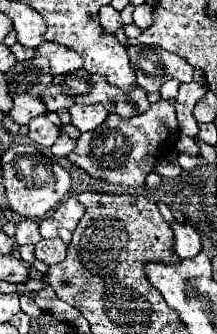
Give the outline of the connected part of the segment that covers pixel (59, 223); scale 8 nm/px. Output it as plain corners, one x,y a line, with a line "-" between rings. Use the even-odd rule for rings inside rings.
70,196
66,202
58,206
58,210
52,216
40,222
40,236
42,238
60,238
66,244
70,244
72,232
76,230
82,216
84,216
84,206
74,196

